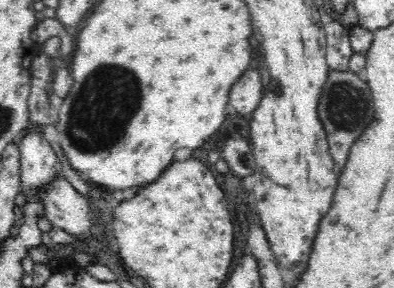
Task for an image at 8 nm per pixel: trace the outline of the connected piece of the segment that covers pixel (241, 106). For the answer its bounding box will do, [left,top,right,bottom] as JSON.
[229,70,264,116]

